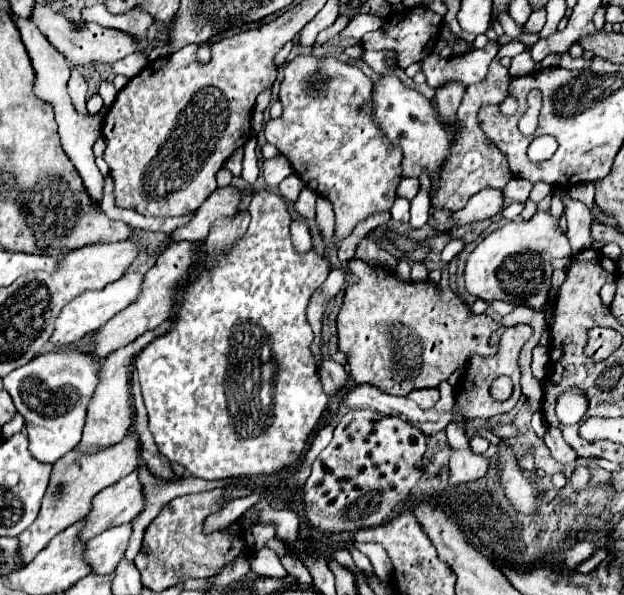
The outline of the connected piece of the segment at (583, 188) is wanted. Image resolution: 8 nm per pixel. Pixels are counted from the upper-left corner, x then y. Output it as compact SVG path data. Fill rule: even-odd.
M591 182L572 185L572 187L569 188L568 192L572 196L572 198L574 197L574 195L582 195L582 202L588 205L588 207L590 208L592 219L594 219L594 222L599 223L599 220L597 219L593 208L595 197L594 185Z

